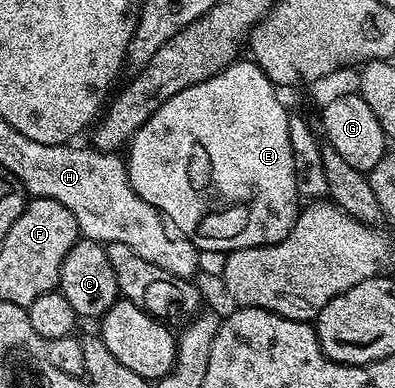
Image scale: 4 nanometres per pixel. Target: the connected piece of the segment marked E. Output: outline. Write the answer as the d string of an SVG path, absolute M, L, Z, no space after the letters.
M242 58L230 64L223 72L218 72L212 78L204 82L196 82L188 86L188 90L180 90L140 130L135 134L133 140L128 145L128 159L126 160L126 172L130 176L132 186L148 206L156 206L165 214L167 221L178 231L178 235L187 236L199 250L212 250L213 252L225 252L227 254L240 250L241 248L259 248L265 244L275 244L280 242L292 230L300 211L300 197L296 184L296 166L293 162L292 143L289 141L289 120L291 113L286 112L284 105L278 101L279 89L266 76L266 71L259 64L255 64L253 59Z

